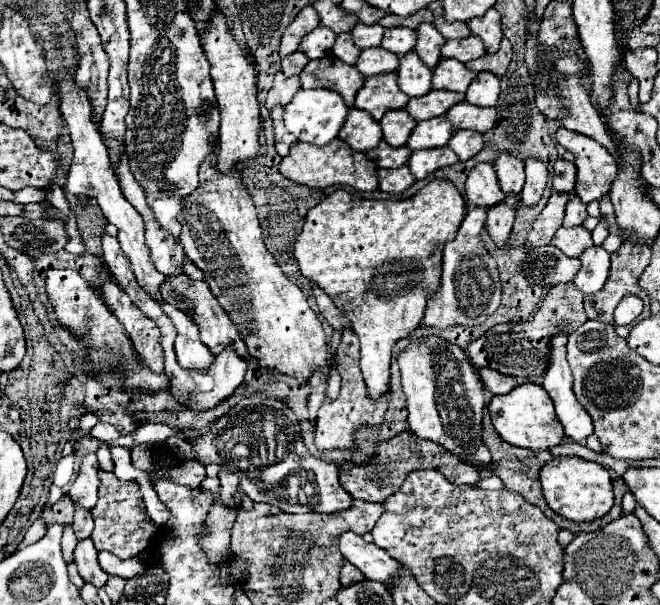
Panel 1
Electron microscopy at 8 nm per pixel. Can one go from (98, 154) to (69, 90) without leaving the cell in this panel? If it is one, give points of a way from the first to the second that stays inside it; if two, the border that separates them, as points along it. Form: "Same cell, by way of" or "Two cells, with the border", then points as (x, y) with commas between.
Same cell, by way of (80, 122)

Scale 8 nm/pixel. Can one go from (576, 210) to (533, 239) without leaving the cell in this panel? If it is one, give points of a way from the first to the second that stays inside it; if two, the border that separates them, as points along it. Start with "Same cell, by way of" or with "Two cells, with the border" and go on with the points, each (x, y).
Two cells, with the border (563, 227), (565, 209), (567, 203), (569, 202), (570, 195)

